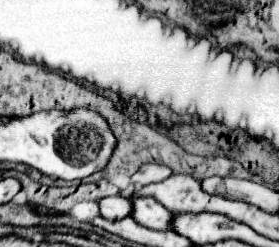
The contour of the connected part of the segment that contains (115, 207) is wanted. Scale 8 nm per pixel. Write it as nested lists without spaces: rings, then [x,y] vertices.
[[[114,195],[114,197],[104,197],[98,201],[102,217],[110,217],[112,221],[118,217],[128,217],[130,215],[130,199]]]

